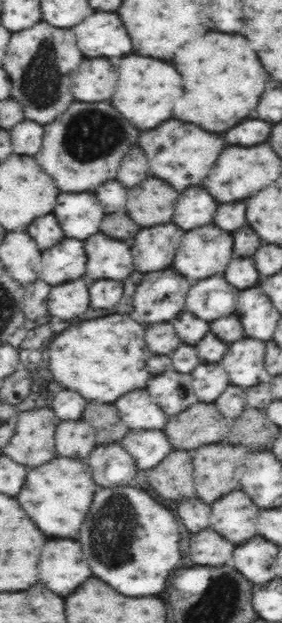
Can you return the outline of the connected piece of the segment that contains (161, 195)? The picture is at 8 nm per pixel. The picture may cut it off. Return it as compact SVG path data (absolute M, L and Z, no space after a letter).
M146 179L138 187L128 189L128 213L140 225L168 223L174 215L178 191L162 179Z

